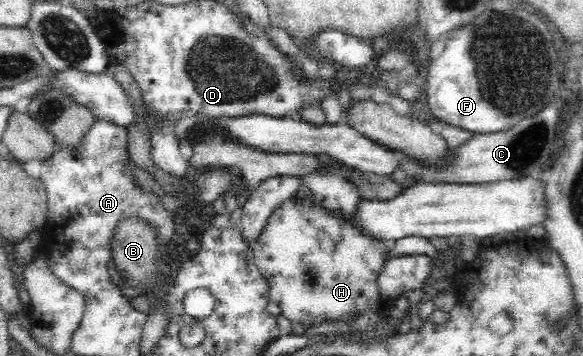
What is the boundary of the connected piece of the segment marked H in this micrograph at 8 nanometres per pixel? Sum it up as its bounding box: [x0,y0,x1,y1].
[251,189,392,330]

